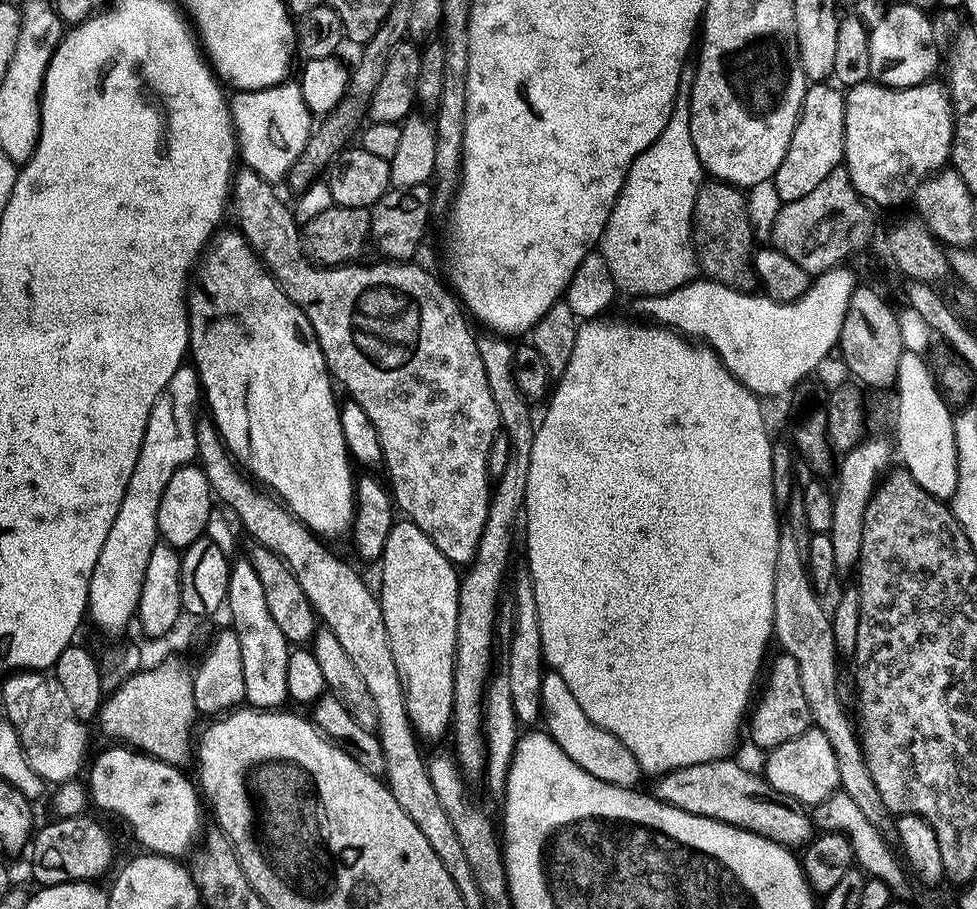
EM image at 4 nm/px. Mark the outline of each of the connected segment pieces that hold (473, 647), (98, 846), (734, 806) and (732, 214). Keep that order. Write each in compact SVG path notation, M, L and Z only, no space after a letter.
M500 336L479 337L482 364L486 366L486 376L490 378L490 390L494 394L494 402L498 405L501 427L510 442L510 456L493 489L493 497L490 508L490 518L487 519L486 530L483 531L482 542L476 558L465 573L461 581L459 594L459 645L456 648L456 705L454 706L454 736L456 732L456 748L454 755L459 761L460 767L469 777L485 775L488 766L488 743L484 739L484 697L488 690L492 672L492 650L494 648L494 628L496 626L496 610L504 578L504 570L508 566L512 544L514 542L514 526L524 511L524 499L526 498L526 486L530 478L530 466L532 465L532 440L520 440L520 404L525 403L522 390L518 390L516 381L516 369L514 358L516 348L508 340Z
M87 815L62 820L53 819L53 824L41 827L30 845L32 876L37 885L53 888L59 884L77 882L100 882L116 860L116 844L112 836L96 820Z
M725 758L670 772L655 781L654 795L663 804L669 804L683 812L716 820L719 824L728 824L743 832L752 832L789 850L803 849L813 839L814 822L809 813L807 816L804 813L807 811L794 798L774 790L763 775L755 776L734 761L735 759Z
M709 179L701 184L696 199L694 221L694 243L698 257L698 268L707 279L736 291L755 293L758 277L754 263L758 251L758 231L754 223L754 212L748 209L748 200L741 189L732 184L721 184Z

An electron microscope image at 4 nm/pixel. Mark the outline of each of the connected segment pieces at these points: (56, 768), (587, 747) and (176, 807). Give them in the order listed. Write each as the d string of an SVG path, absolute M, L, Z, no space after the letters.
M21 670L5 680L8 680L4 684L6 720L18 730L30 766L49 785L67 785L64 783L74 779L84 768L89 725L74 715L74 706L70 706L70 698L66 698L66 690L62 690L55 675Z
M549 671L545 675L541 698L543 700L542 720L544 724L548 723L546 725L548 735L555 744L562 746L562 750L571 760L578 762L578 766L582 766L582 770L594 774L594 778L602 782L619 788L635 789L639 785L636 783L642 779L642 773L640 763L634 758L634 754L630 754L630 750L626 750L626 746L622 746L622 742L618 742L614 734L594 726L594 722L586 718L586 710L578 706L578 698L570 694L570 686L562 682L558 673Z
M112 746L109 752L104 752L96 760L92 768L92 796L96 804L104 812L113 812L116 816L125 816L132 824L132 832L141 844L141 849L157 856L169 858L184 858L192 848L192 836L200 832L200 804L201 797L198 788L184 777L185 773L179 768L170 766L166 762L149 756L128 746Z

